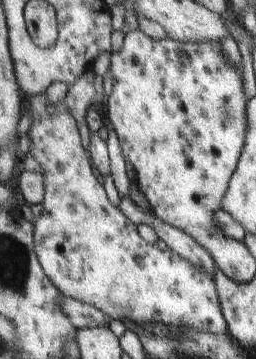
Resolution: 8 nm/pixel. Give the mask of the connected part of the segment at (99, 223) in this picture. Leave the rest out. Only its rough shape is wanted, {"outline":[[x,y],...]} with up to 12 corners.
{"outline":[[26,97],[33,249],[109,319],[229,333],[213,274],[115,207],[65,100]]}

